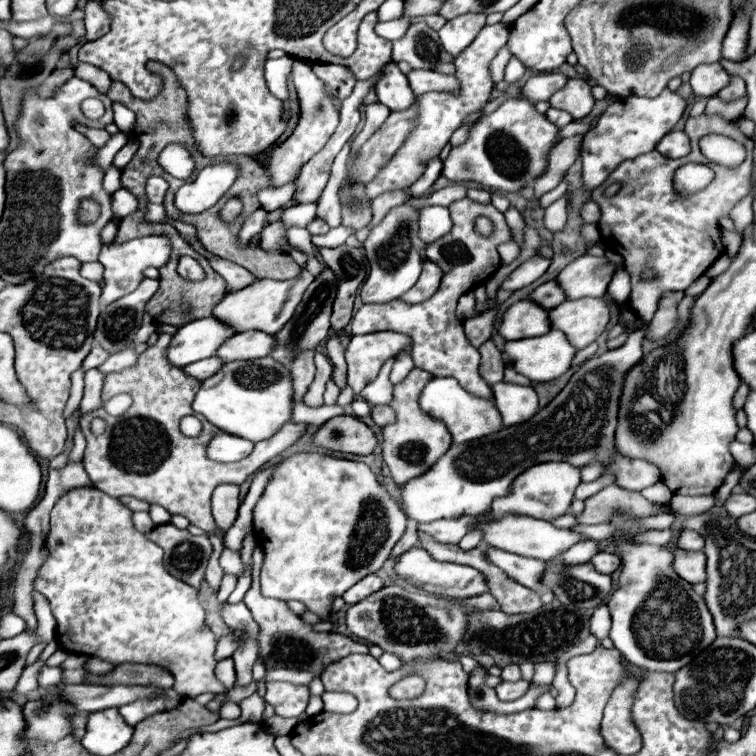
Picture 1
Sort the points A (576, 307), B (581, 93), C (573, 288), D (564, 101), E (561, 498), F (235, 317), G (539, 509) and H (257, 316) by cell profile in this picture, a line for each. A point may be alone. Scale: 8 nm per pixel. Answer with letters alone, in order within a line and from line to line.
A
B D
C
E G
F H

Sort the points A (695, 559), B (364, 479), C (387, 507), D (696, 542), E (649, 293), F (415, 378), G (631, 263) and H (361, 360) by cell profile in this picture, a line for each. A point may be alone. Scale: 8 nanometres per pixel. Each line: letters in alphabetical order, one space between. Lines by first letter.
A
B C
D
E G
F
H

